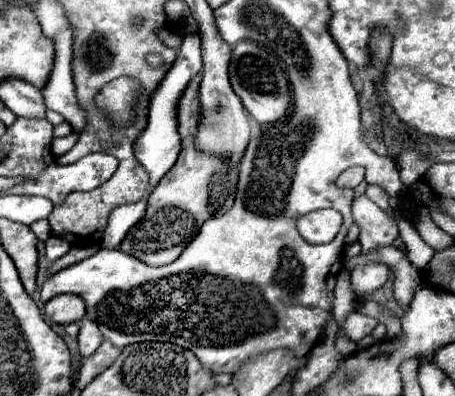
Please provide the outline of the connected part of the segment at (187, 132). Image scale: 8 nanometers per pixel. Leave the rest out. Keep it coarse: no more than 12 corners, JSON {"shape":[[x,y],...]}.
{"shape":[[198,85],[178,105],[182,151],[120,251],[162,267],[226,213],[238,167],[194,149]]}

